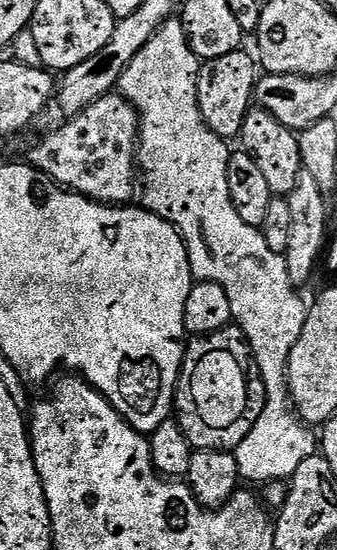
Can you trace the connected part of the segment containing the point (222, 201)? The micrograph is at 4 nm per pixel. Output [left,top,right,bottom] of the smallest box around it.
[118,20,318,484]

